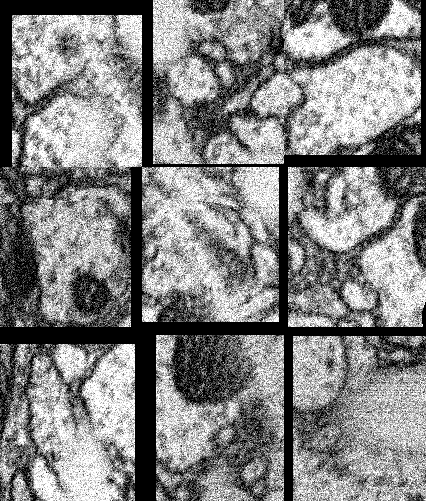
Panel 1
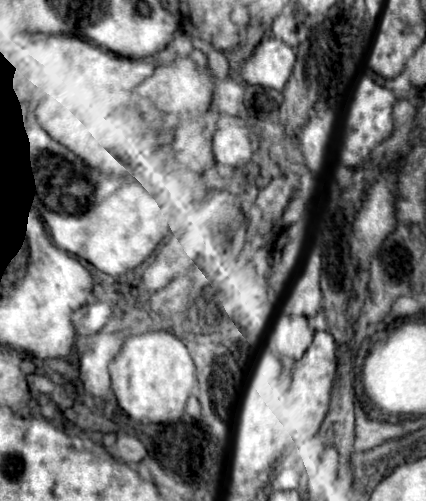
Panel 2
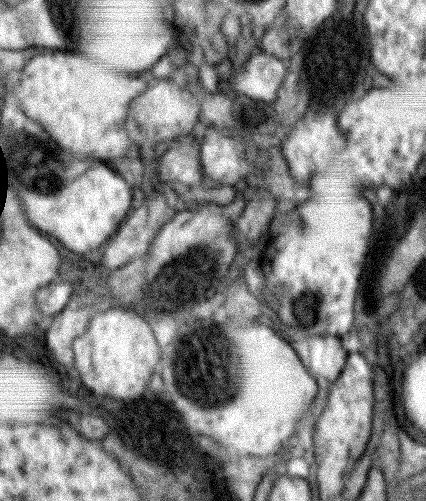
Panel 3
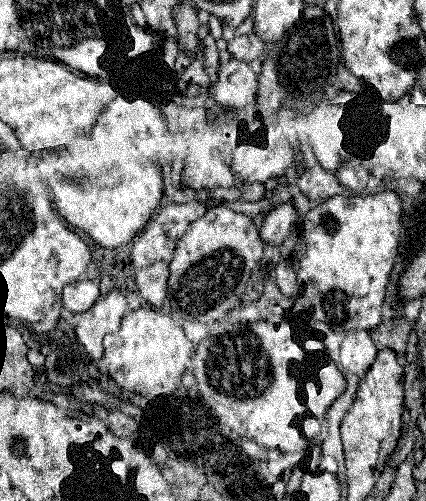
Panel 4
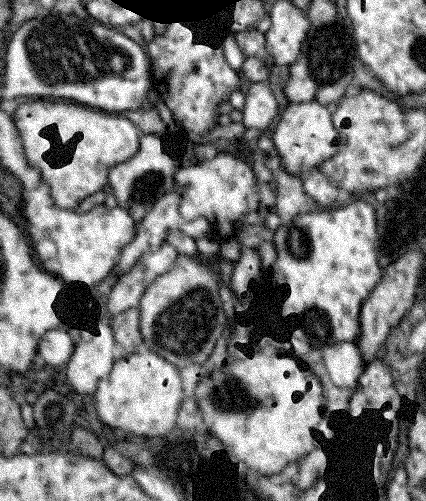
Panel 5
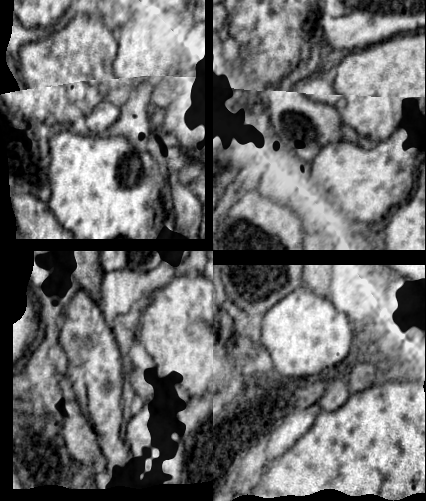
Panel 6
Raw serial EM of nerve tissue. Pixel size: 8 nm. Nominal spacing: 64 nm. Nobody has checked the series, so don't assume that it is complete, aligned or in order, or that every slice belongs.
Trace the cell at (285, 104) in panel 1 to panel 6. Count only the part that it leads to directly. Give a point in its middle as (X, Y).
(305, 128)

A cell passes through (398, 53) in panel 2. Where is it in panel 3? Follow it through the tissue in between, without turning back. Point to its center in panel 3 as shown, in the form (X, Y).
(410, 39)

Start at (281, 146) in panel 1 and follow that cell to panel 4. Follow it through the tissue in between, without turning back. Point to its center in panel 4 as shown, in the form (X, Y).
(205, 169)

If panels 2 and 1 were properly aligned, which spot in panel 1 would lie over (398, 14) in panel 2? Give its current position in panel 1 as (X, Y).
(23, 39)

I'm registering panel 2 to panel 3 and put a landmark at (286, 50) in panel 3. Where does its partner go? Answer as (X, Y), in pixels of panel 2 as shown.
(294, 38)

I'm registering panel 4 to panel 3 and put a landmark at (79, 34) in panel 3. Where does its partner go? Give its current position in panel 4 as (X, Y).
(49, 38)

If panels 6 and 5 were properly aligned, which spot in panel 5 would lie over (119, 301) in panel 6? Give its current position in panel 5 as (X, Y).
(340, 372)

